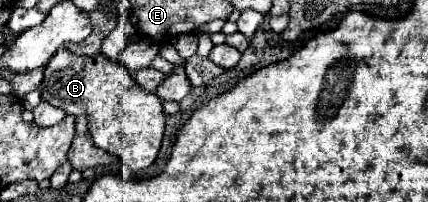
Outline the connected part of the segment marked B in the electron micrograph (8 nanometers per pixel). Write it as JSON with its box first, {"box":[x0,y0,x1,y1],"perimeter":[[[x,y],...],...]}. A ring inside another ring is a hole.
{"box":[40,49,164,171],"perimeter":[[[68,49],[56,51],[46,65],[40,93],[42,99],[54,107],[70,115],[84,115],[94,145],[114,153],[133,171],[154,163],[164,135],[162,101],[154,93],[144,91],[122,63],[114,63],[104,55],[86,57],[74,55]]]}

